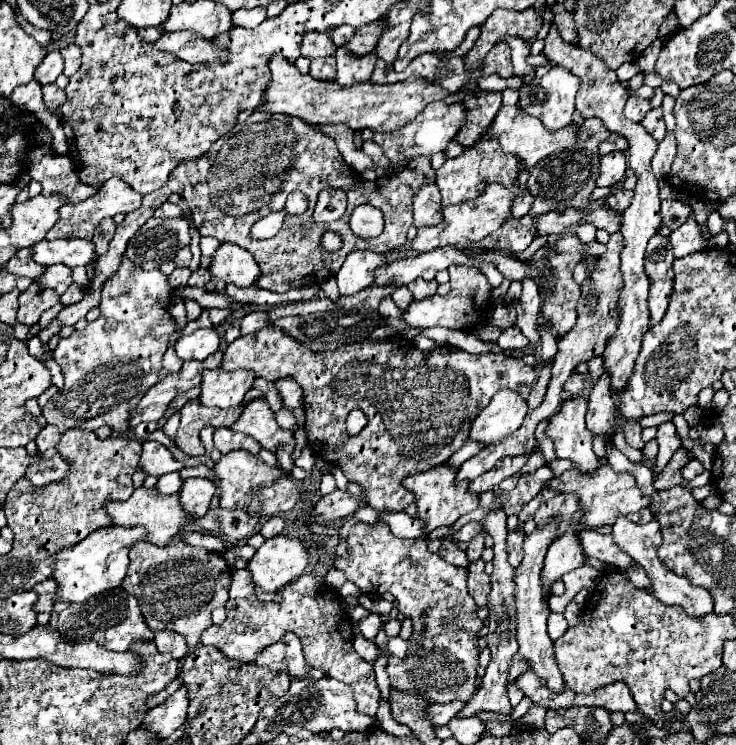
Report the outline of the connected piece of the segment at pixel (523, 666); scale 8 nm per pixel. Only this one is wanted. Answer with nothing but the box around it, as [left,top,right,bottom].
[508,653,528,683]

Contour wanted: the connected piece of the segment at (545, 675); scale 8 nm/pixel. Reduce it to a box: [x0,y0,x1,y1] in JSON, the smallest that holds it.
[514,523,566,693]

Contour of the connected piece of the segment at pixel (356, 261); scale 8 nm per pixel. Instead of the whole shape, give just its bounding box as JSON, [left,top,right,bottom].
[336,251,390,295]

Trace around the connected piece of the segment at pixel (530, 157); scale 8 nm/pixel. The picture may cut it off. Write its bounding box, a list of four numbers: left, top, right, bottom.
[486,105,584,167]

